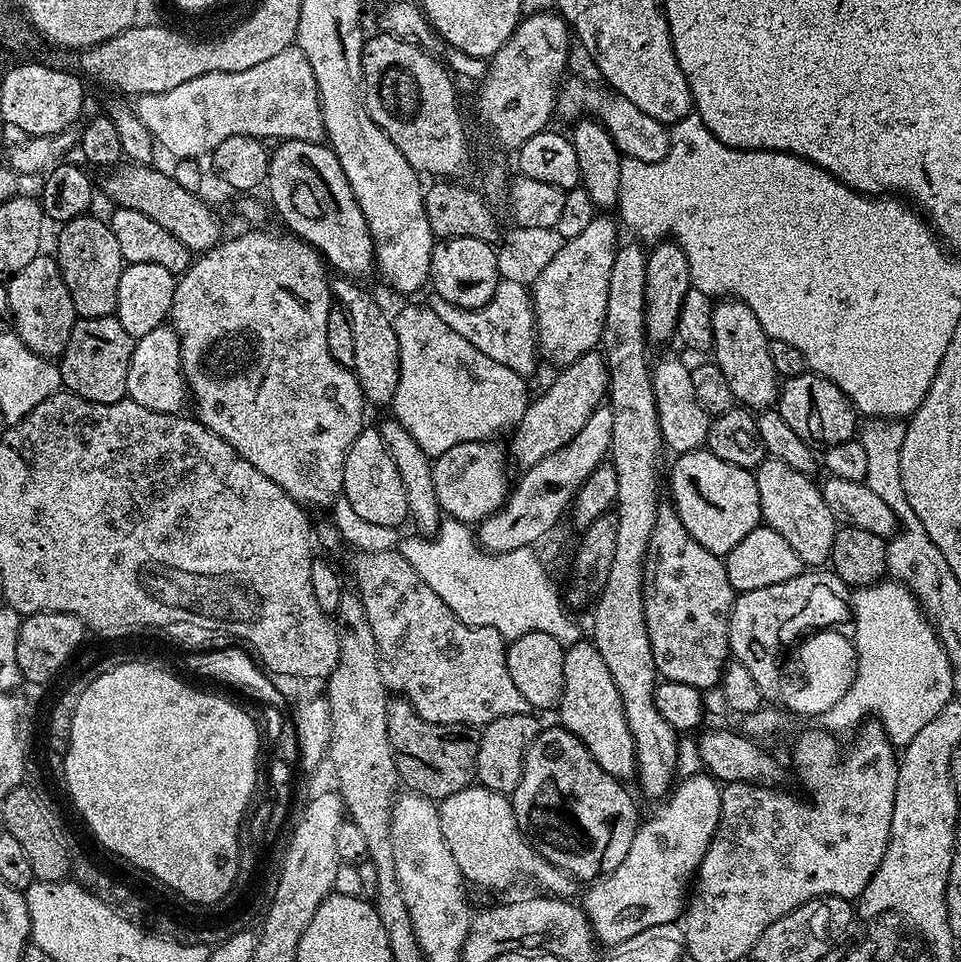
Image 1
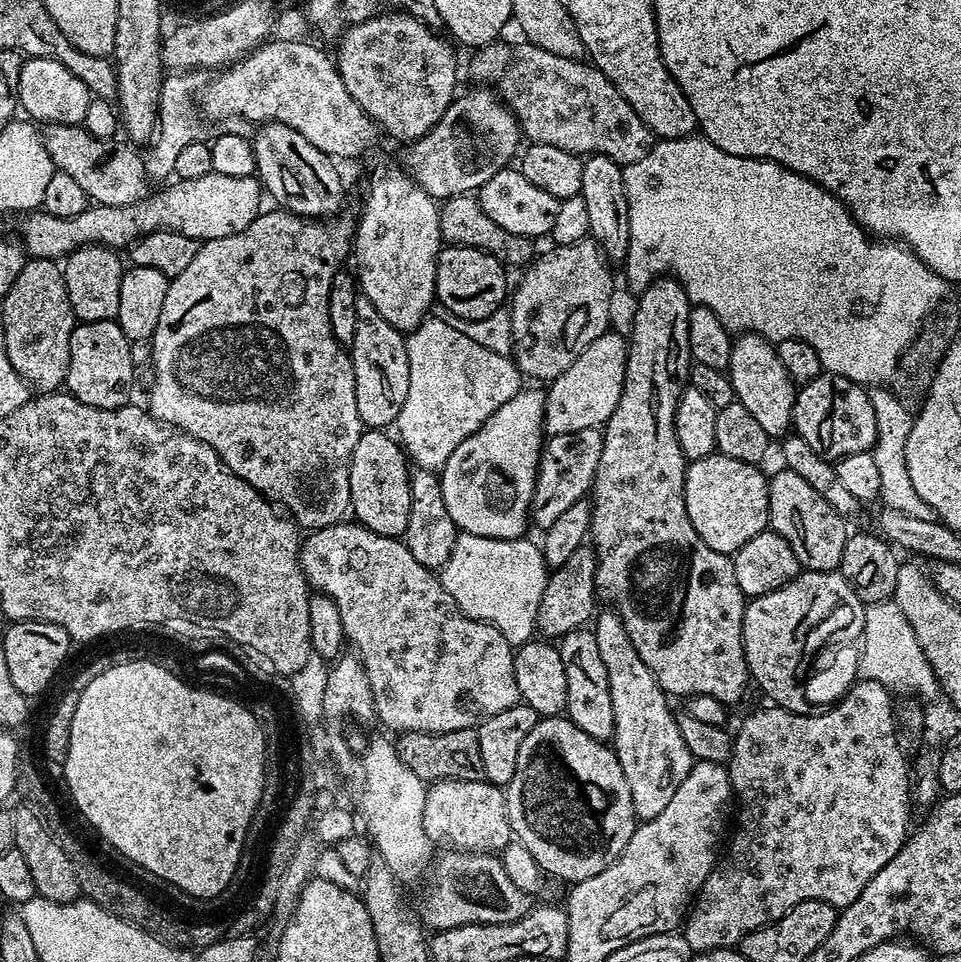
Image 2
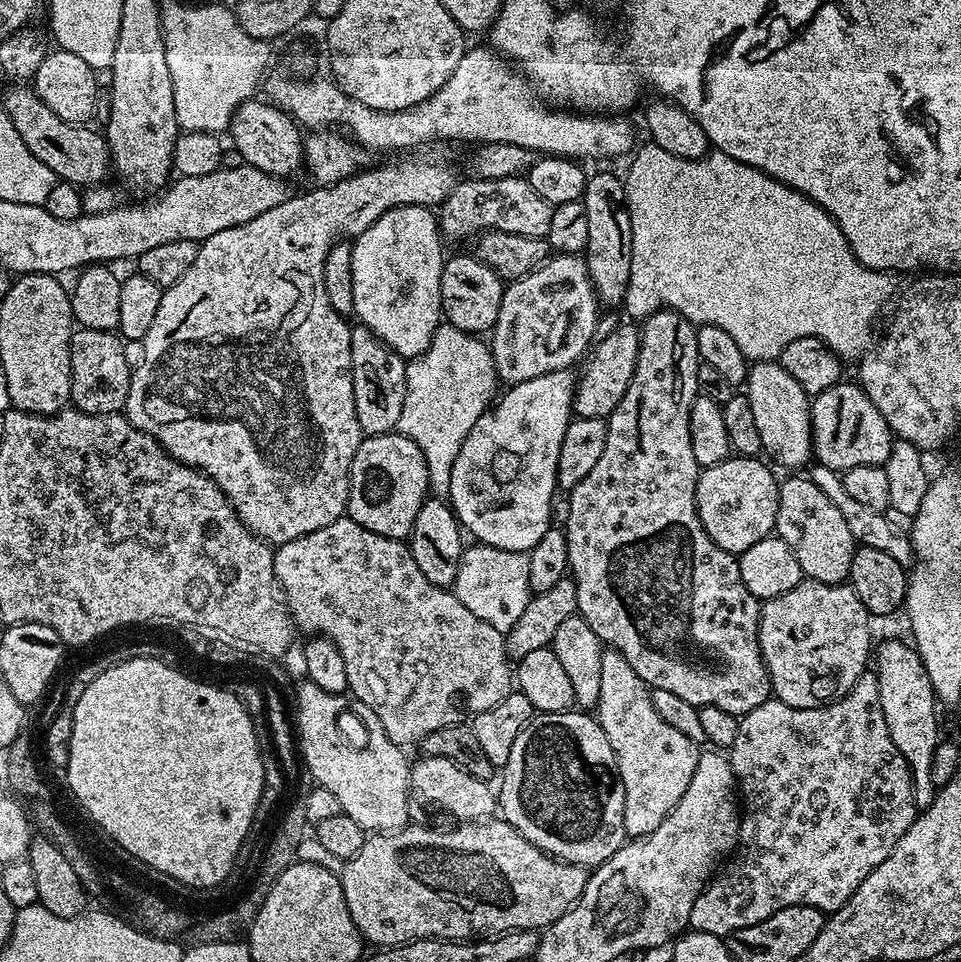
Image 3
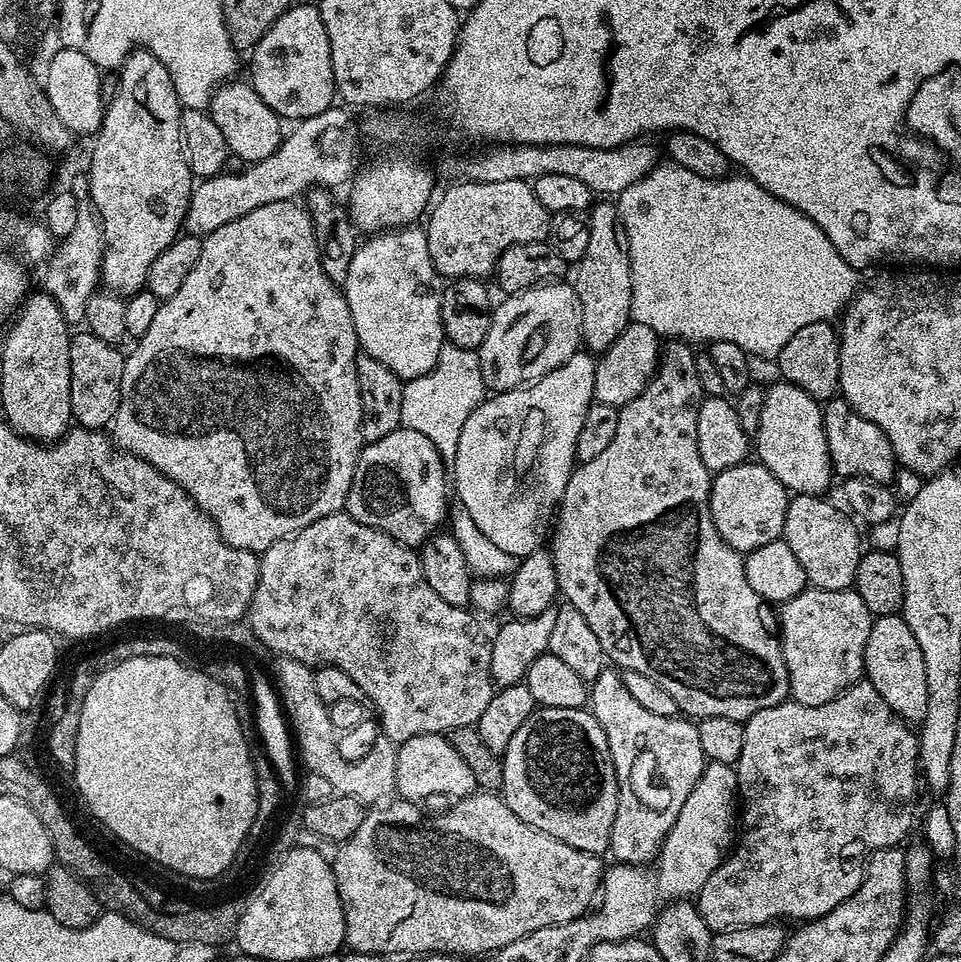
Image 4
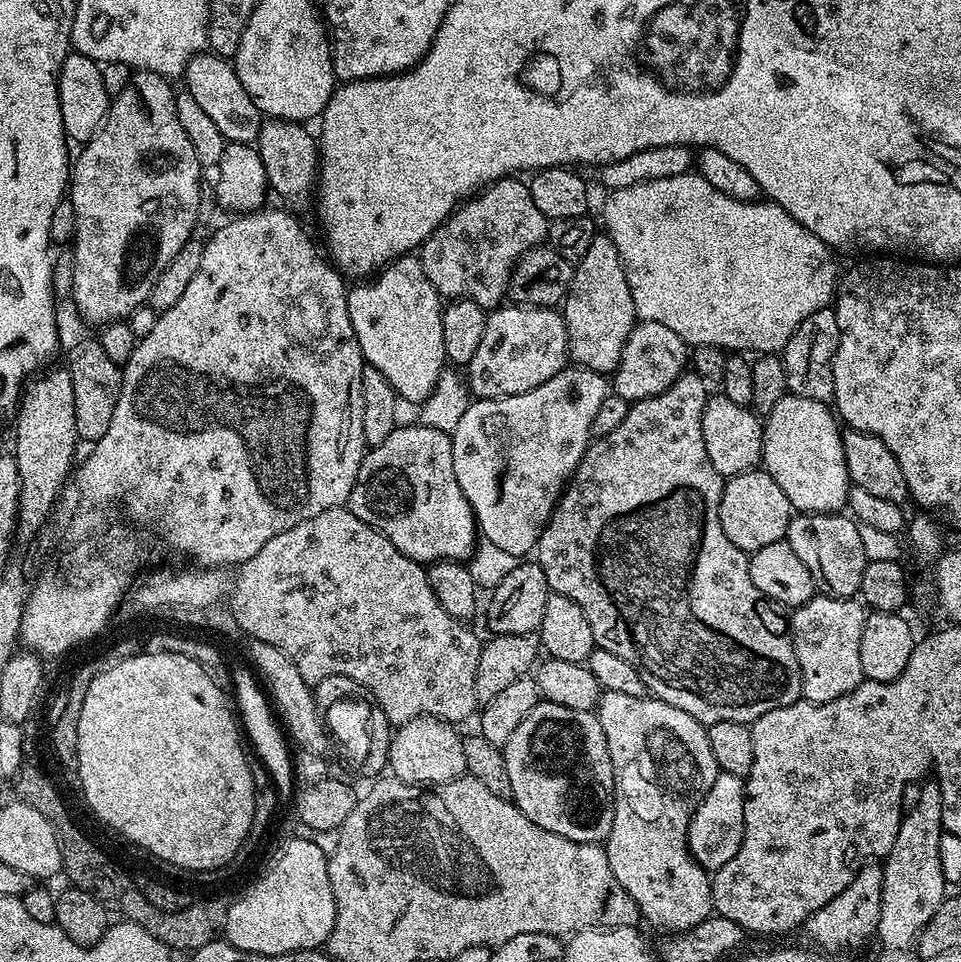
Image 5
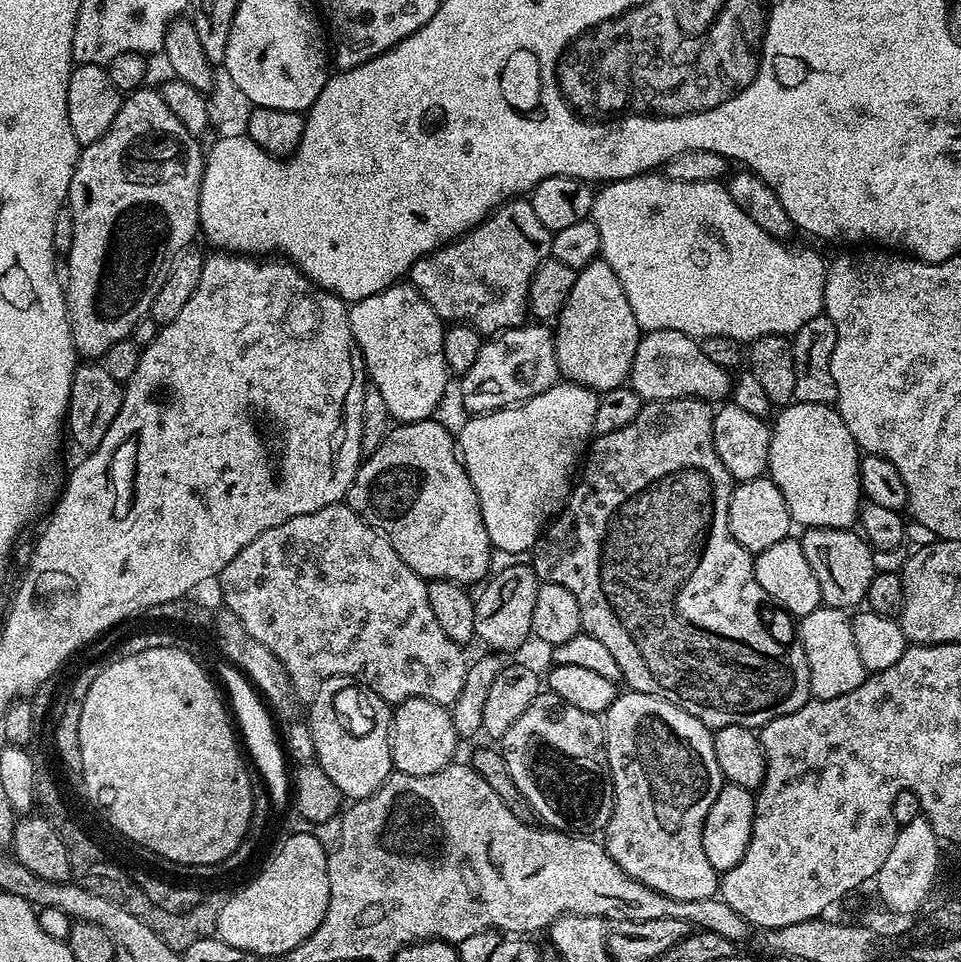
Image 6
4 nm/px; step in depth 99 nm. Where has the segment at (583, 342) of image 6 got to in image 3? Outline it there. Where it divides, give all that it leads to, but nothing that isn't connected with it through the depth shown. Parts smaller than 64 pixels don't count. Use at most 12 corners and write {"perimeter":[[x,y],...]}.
{"perimeter":[[592,172],[586,263],[601,305],[623,305],[630,282],[624,181]]}

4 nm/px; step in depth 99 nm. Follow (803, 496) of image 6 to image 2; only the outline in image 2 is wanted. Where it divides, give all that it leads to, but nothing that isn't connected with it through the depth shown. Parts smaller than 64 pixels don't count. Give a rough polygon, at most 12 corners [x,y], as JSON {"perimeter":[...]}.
{"perimeter":[[754,332],[732,342],[738,403],[770,438],[792,422],[798,388]]}

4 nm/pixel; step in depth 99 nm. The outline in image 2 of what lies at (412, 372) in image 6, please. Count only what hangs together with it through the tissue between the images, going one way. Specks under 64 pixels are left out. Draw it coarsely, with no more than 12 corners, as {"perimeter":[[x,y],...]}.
{"perimeter":[[392,164],[354,228],[359,291],[407,334],[436,300],[440,210]]}

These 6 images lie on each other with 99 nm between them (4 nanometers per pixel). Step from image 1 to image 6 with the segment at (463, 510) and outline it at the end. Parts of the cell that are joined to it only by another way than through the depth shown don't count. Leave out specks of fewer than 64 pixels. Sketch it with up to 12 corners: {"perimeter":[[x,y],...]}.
{"perimeter":[[557,382],[467,417],[458,455],[493,549],[568,499],[600,396]]}

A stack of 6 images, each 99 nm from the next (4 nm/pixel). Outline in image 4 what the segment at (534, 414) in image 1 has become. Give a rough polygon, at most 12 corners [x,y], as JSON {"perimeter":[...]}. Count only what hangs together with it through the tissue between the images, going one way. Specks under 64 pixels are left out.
{"perimeter":[[630,322],[594,370],[594,400],[623,408],[656,373],[661,337]]}

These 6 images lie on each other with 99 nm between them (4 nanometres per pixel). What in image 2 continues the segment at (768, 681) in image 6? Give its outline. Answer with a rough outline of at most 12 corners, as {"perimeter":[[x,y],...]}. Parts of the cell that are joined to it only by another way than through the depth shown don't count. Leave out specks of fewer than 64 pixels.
{"perimeter":[[686,290],[639,293],[592,483],[596,595],[669,697],[750,688],[684,501]]}

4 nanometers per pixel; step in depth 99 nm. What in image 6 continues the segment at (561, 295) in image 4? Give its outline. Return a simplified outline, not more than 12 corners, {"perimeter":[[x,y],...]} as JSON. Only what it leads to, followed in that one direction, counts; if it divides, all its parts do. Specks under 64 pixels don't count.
{"perimeter":[[507,328],[459,377],[465,413],[523,404],[560,379],[553,329]]}

